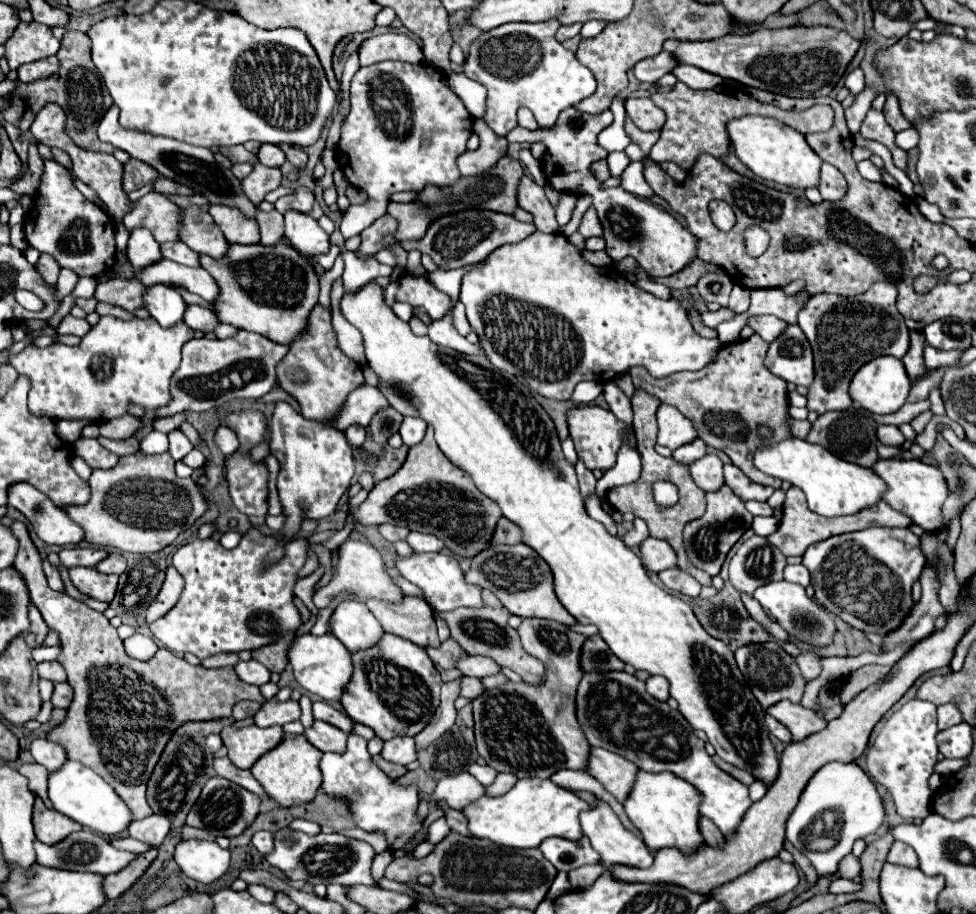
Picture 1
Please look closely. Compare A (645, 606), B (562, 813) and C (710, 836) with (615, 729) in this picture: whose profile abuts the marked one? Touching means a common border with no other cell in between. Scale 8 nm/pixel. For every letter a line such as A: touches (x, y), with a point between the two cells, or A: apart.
A: touches (685, 719)
B: apart
C: touches (715, 825)

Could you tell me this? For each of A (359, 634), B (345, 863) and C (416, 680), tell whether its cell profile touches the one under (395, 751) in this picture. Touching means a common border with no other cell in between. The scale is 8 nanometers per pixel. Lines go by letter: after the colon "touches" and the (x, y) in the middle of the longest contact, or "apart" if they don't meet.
A: apart
B: apart
C: touches (399, 735)

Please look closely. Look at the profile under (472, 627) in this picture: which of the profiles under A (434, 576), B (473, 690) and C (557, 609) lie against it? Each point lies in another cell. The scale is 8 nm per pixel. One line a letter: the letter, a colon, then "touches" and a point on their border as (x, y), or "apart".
A: touches (467, 607)
B: apart
C: touches (498, 599)

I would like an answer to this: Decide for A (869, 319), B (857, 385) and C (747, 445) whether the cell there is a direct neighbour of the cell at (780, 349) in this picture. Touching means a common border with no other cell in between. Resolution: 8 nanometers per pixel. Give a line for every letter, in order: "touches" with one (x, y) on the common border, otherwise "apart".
A: touches (812, 352)
B: apart
C: touches (769, 369)

